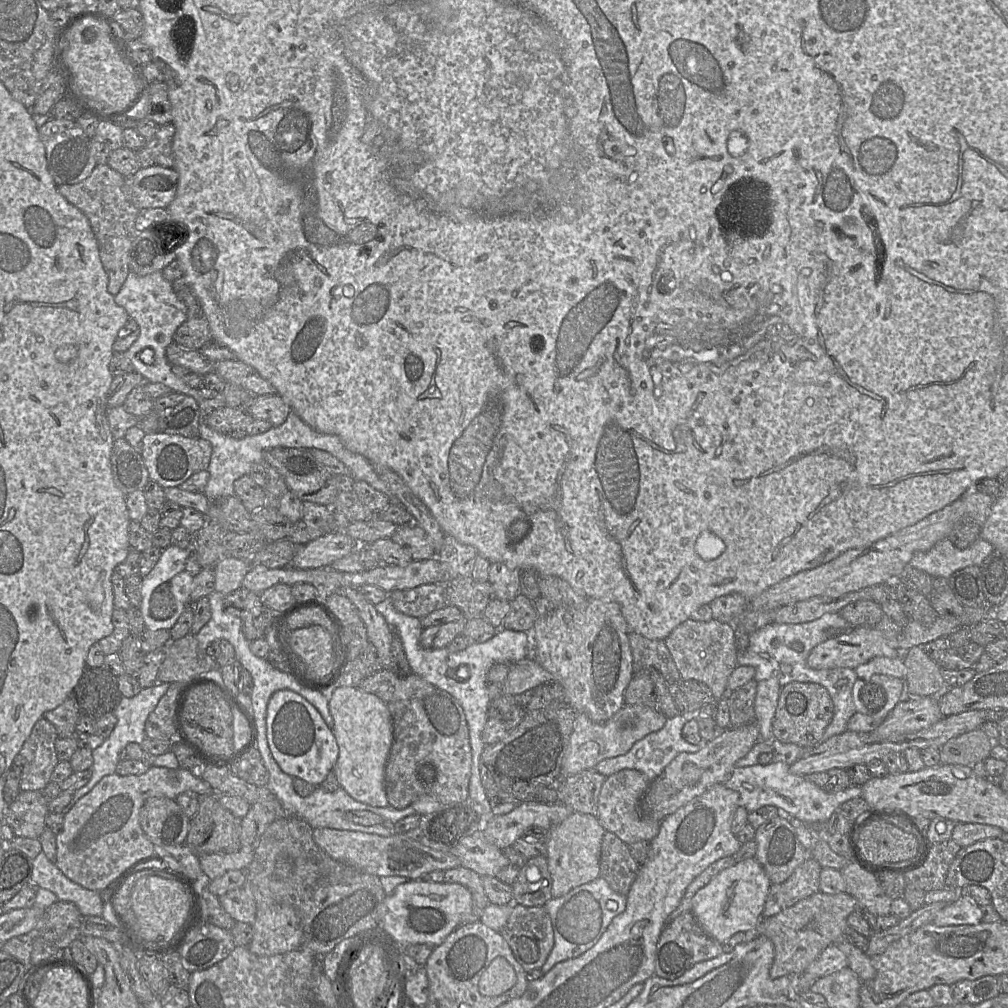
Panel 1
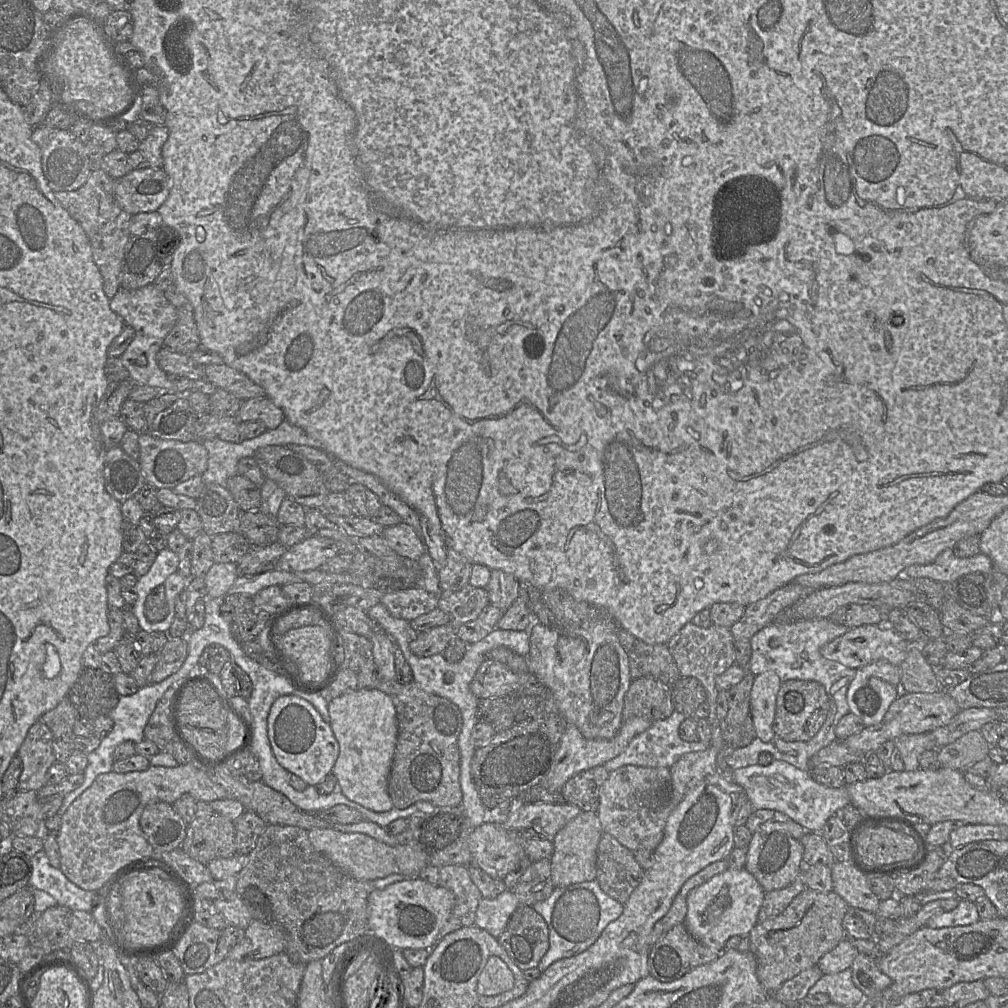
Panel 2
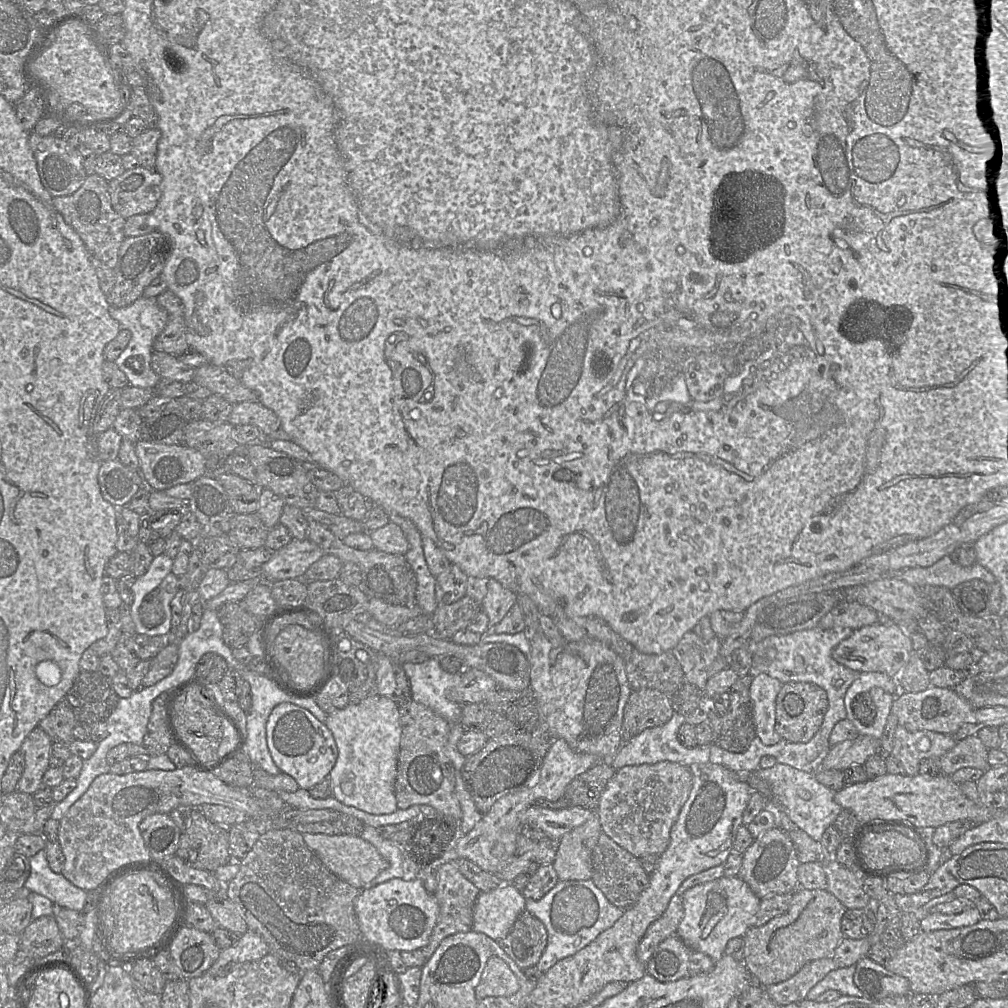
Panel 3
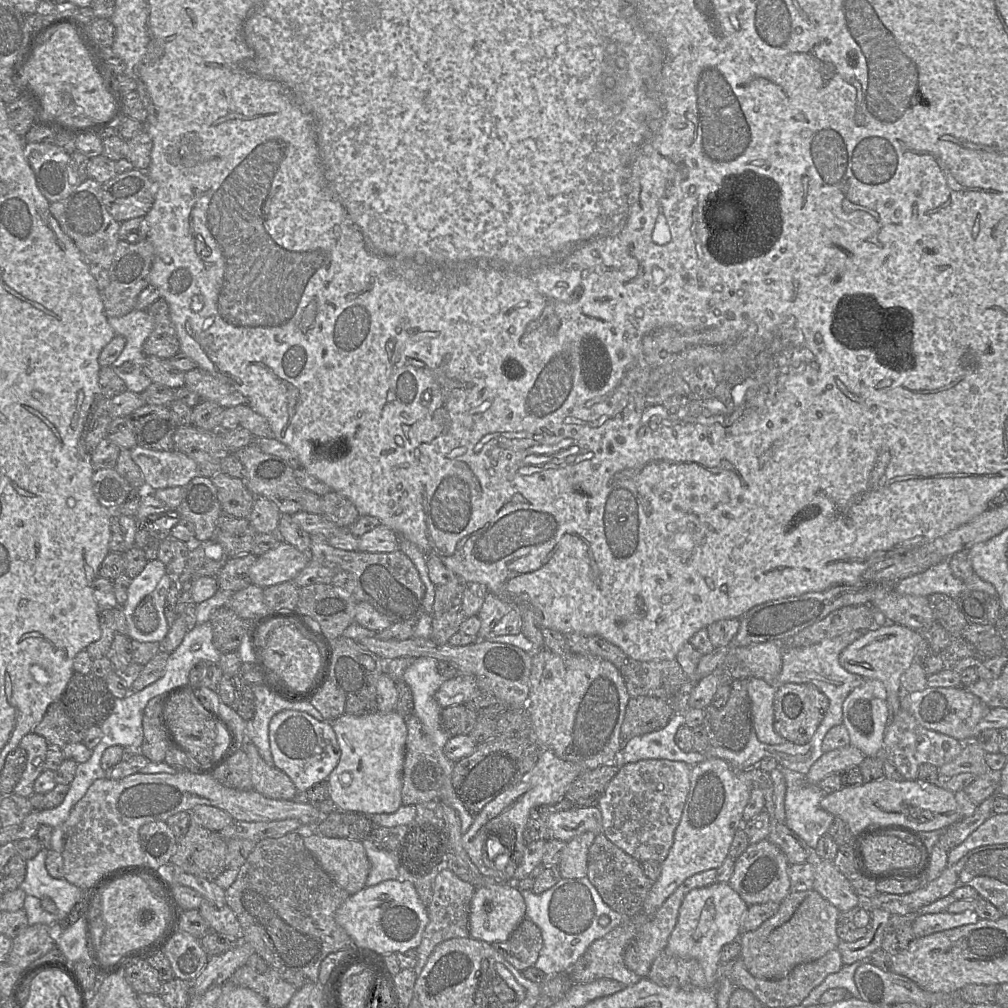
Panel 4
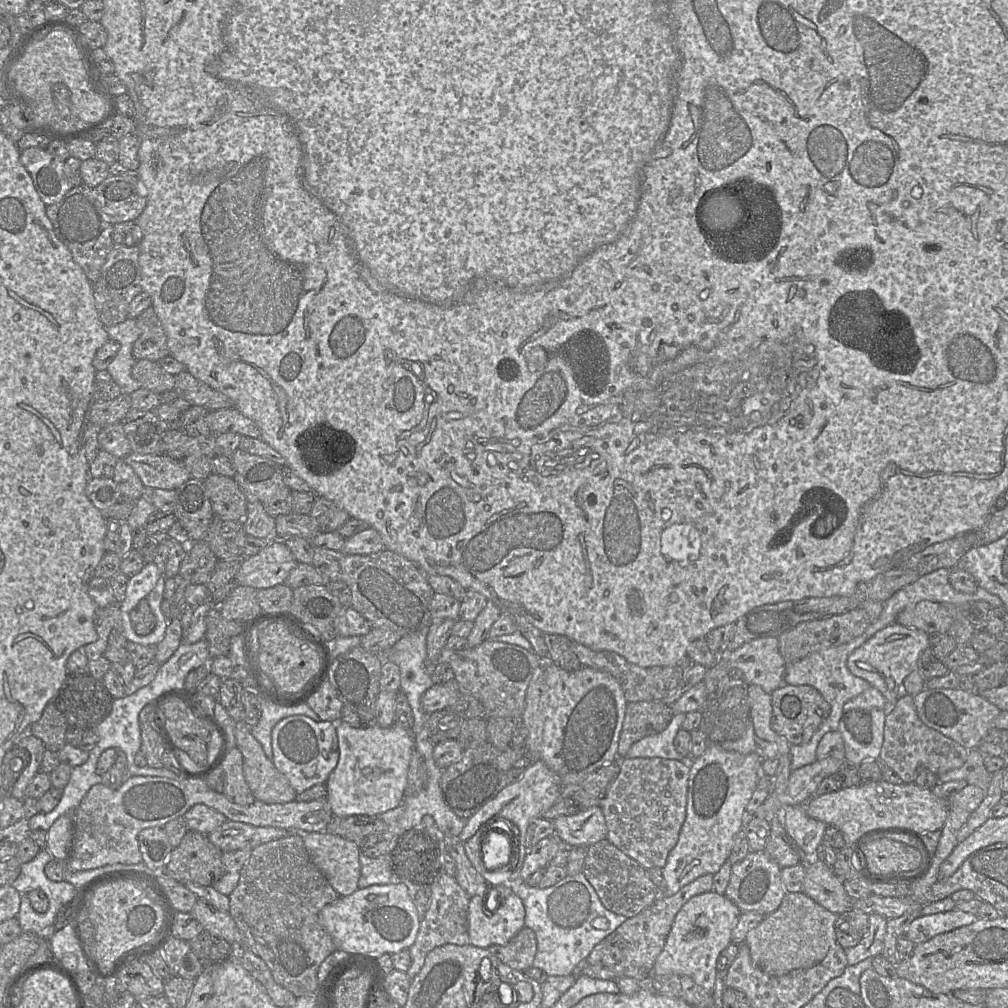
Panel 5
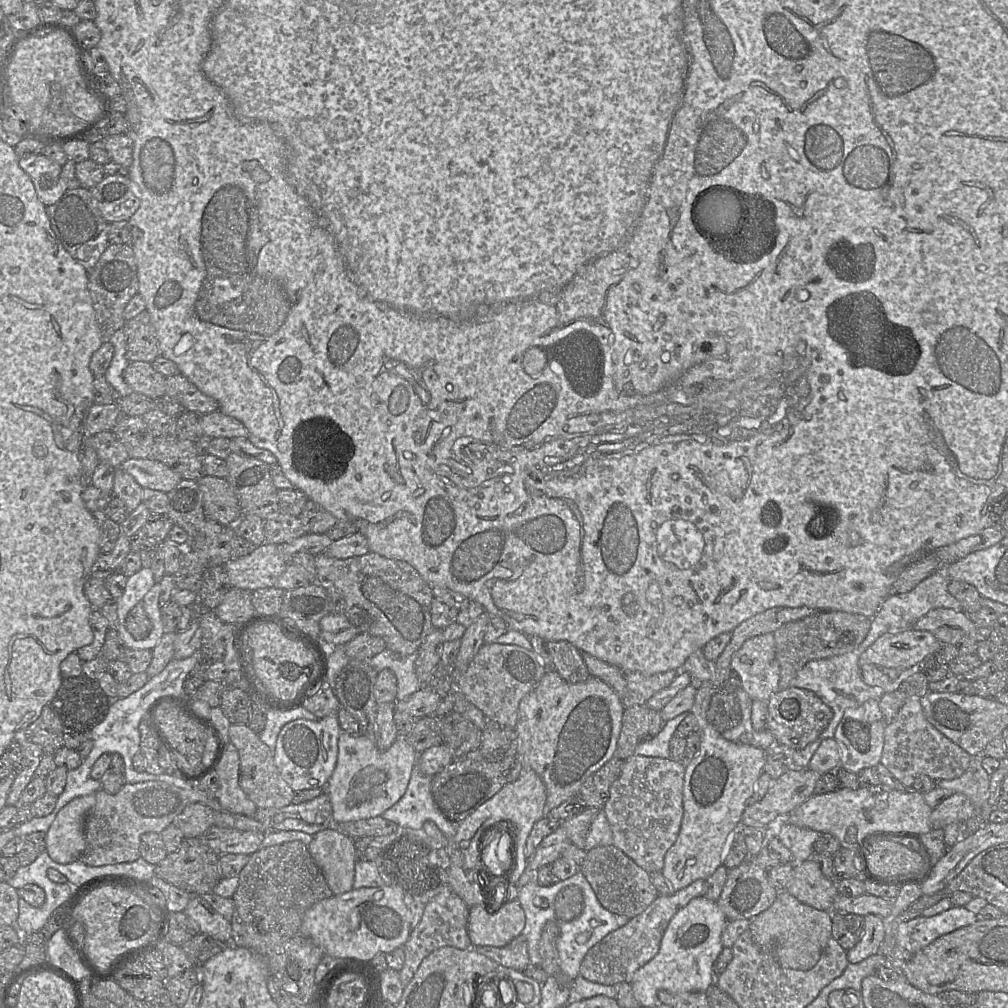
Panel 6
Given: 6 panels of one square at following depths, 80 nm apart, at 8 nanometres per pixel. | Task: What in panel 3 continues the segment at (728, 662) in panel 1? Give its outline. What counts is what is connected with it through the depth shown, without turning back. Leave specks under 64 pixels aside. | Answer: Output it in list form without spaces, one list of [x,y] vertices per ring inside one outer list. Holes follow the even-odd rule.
[[[691,630],[671,651],[683,670],[685,681],[694,684],[703,693],[708,679],[728,666],[729,658],[720,654],[721,645],[722,639],[714,636],[703,640]]]

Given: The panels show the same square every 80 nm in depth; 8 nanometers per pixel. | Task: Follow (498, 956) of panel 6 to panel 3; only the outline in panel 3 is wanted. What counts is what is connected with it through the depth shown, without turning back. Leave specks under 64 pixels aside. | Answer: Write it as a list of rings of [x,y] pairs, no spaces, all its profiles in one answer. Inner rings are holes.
[[[524,910],[507,936],[497,942],[519,968],[526,969],[537,965],[547,940],[548,933],[543,922]]]

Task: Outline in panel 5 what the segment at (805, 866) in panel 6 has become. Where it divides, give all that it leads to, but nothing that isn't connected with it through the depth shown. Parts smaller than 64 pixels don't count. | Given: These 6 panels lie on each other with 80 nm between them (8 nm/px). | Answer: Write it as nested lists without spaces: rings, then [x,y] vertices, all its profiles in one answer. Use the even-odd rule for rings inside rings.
[[[822,861],[806,865],[803,893],[827,910],[839,915],[852,908],[852,899],[843,881]]]

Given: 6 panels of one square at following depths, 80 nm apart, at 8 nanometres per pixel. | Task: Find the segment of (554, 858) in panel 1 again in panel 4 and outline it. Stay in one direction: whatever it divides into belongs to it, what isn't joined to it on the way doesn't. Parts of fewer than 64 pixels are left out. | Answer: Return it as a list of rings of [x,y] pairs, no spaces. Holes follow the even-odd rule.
[[[584,832],[566,842],[561,860],[558,864],[563,879],[582,878],[587,876],[588,850],[596,835]]]

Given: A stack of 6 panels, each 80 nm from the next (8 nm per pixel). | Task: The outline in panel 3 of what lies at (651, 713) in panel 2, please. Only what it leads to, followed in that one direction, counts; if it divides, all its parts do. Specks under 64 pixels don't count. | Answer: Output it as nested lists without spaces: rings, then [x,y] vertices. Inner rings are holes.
[[[652,688],[632,691],[624,708],[622,743],[647,728],[664,725],[673,714],[670,696]]]

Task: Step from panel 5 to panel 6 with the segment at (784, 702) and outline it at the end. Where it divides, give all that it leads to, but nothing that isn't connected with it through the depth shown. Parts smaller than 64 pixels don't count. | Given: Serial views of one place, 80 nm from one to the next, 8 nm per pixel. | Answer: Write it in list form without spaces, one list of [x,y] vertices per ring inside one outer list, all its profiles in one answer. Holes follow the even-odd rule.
[[[789,686],[772,694],[767,702],[767,729],[777,745],[790,750],[804,749],[814,742],[827,728],[833,717],[832,709],[813,691]]]

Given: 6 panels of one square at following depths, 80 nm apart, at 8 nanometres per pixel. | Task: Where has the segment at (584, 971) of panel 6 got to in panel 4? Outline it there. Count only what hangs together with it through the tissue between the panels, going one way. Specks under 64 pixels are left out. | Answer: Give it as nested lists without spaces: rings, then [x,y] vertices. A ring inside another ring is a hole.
[[[710,869],[687,878],[667,898],[661,907],[651,917],[640,919],[639,928],[624,950],[624,963],[626,967],[640,976],[648,977],[649,970],[655,958],[666,948],[668,939],[677,923],[680,906],[685,896],[693,889],[707,887],[716,882],[717,870]]]

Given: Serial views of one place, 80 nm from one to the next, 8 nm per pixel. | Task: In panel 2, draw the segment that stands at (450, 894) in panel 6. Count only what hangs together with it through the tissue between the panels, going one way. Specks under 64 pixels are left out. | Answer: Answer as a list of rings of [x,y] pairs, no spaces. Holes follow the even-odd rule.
[[[447,865],[440,868],[439,886],[447,888],[455,896],[455,904],[451,914],[443,925],[438,934],[438,941],[450,932],[456,931],[463,927],[475,925],[476,910],[481,901],[482,894],[475,883],[472,881],[467,866],[464,865]]]

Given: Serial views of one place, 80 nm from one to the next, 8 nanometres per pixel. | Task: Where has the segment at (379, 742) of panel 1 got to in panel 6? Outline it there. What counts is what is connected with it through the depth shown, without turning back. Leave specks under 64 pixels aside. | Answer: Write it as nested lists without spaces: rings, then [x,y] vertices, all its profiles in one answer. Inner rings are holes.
[[[340,730],[336,767],[328,781],[333,822],[341,823],[381,816],[404,795],[417,756],[418,754],[404,736],[398,736],[389,749],[381,751],[375,742],[366,736],[351,736]]]

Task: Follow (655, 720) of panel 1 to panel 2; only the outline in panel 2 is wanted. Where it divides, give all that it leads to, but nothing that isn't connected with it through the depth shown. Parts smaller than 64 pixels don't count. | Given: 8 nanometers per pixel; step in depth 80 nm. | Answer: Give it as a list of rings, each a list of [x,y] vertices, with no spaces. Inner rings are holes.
[[[632,717],[622,723],[618,733],[612,739],[593,740],[584,738],[576,726],[567,725],[554,757],[553,768],[546,778],[545,788],[550,792],[560,792],[561,787],[571,777],[596,766],[602,766],[618,756],[636,735],[644,732],[652,723],[653,721],[643,717]]]

